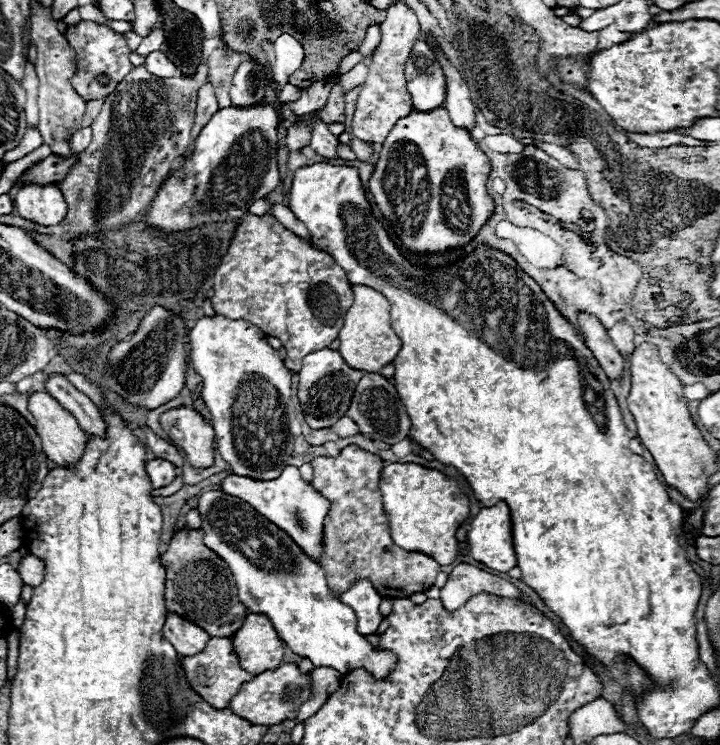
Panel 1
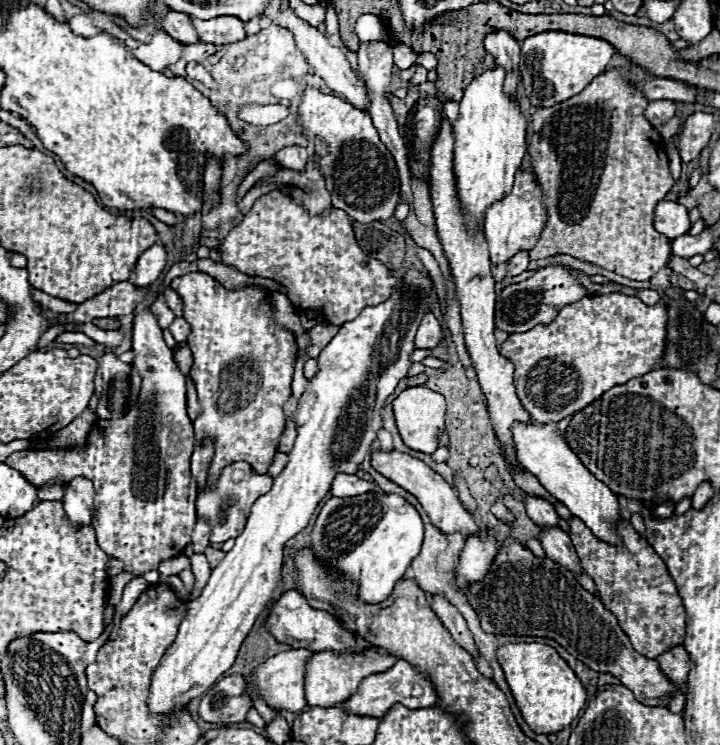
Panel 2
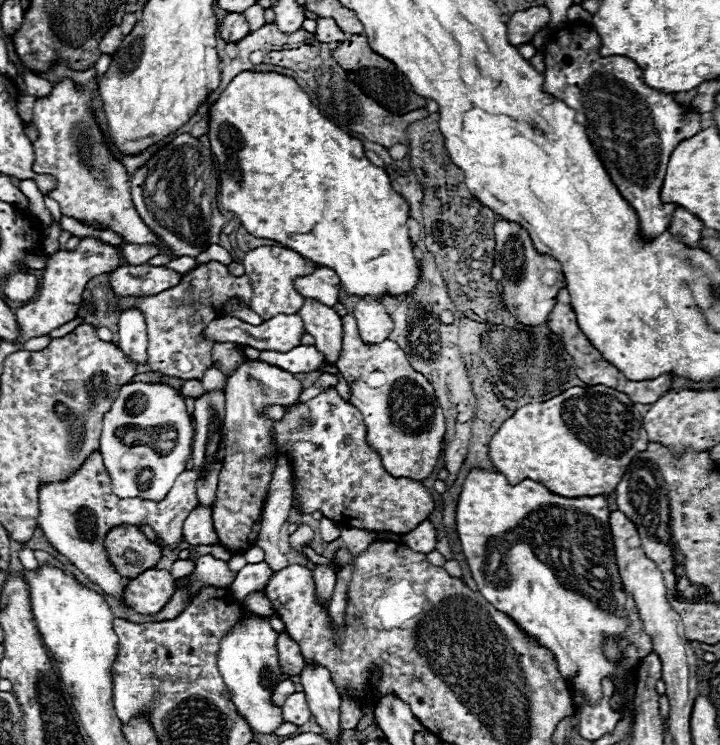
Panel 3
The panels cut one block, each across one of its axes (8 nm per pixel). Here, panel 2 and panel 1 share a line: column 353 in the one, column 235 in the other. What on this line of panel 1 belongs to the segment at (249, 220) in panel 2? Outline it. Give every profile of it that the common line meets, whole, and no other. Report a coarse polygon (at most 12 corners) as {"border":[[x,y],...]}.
{"border":[[244,214],[212,306],[280,338],[286,366],[338,338],[336,260]]}

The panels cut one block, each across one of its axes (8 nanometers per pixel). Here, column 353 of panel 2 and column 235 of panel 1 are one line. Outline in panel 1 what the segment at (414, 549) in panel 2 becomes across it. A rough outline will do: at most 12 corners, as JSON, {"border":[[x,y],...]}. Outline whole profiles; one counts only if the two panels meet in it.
{"border":[[198,500],[238,598],[318,668],[376,680],[396,654],[356,630],[326,574],[244,500]]}

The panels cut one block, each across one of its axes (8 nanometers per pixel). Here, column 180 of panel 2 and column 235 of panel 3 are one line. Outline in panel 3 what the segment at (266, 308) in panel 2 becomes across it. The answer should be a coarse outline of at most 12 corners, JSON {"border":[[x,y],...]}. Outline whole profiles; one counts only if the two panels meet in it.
{"border":[[198,264],[158,296],[118,298],[138,308],[148,366],[182,380],[212,368],[204,328],[230,298],[250,306],[246,274]]}

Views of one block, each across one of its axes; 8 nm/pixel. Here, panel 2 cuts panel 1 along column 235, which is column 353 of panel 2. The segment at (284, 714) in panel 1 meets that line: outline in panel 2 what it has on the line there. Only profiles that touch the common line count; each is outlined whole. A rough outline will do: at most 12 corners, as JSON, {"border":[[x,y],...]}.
{"border":[[406,660],[364,678],[338,706],[382,718],[394,704],[430,708],[438,692]]}

